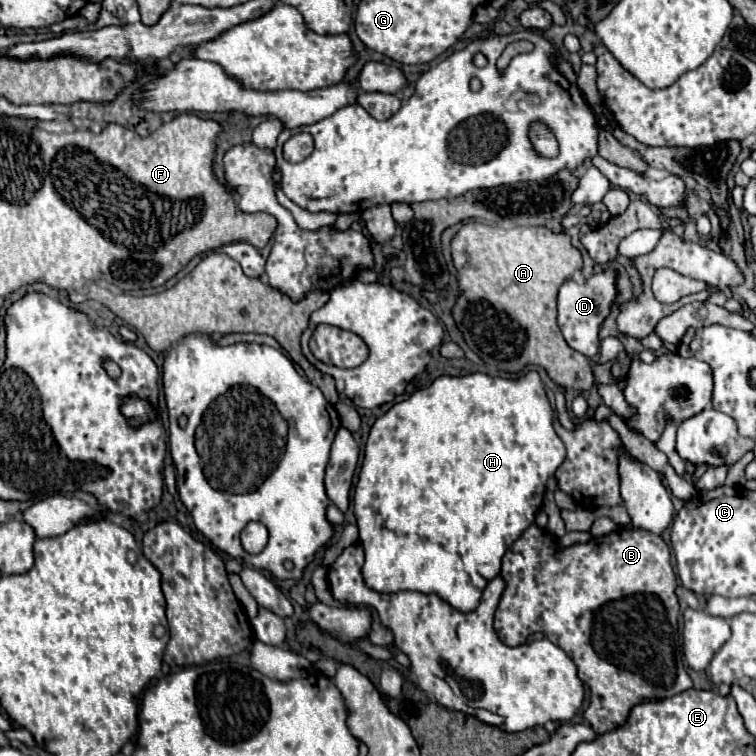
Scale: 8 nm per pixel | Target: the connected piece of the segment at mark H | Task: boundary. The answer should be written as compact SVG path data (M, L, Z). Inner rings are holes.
M472 373L468 377L440 377L436 379L430 387L426 389L420 389L416 391L412 397L408 397L406 401L402 403L396 403L390 411L386 411L386 415L382 415L374 425L372 425L372 431L368 435L368 441L366 441L366 451L364 451L364 463L362 463L362 469L360 469L360 475L358 475L358 485L354 489L354 515L356 515L356 523L358 523L358 529L360 529L360 545L364 549L364 565L362 565L362 577L364 577L364 583L374 589L374 591L380 591L380 593L398 593L398 591L420 591L420 593L426 593L426 595L438 595L442 601L450 603L454 609L458 609L460 613L470 613L478 607L478 601L482 597L482 591L484 587L500 573L500 561L502 561L502 555L506 553L508 549L508 543L514 543L528 525L534 523L534 517L542 505L542 495L544 495L544 487L546 487L546 481L548 477L554 475L554 471L562 465L564 457L566 457L566 449L564 449L564 443L560 441L560 437L556 435L554 427L552 427L552 419L554 419L554 409L546 397L546 391L544 391L544 385L538 377L538 373L526 373L522 379L502 379L502 377L490 377L490 375L484 375L484 373Z

